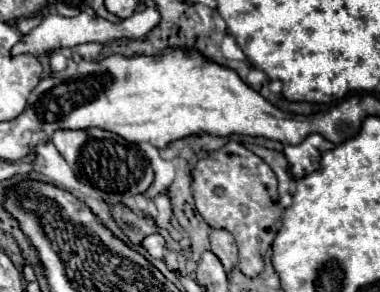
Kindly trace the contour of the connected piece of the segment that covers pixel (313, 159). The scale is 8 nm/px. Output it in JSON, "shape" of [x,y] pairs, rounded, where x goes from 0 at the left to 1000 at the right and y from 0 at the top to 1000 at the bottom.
{"shape":[[[811,462],[789,497],[747,497],[747,531],[758,565],[758,586],[774,613],[811,606],[842,572],[842,538],[868,517],[879,490],[868,490],[847,462]]]}

